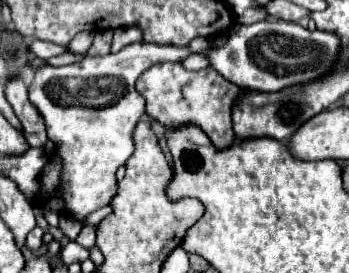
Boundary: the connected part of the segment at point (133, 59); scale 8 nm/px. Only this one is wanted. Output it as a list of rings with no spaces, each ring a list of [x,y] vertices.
[[[146,42],[130,44],[122,48],[118,54],[106,54],[106,56],[84,56],[80,62],[68,64],[68,66],[40,66],[36,70],[36,76],[28,88],[30,102],[38,108],[40,116],[44,118],[44,124],[48,128],[48,138],[56,144],[56,154],[62,158],[62,196],[66,200],[68,212],[76,220],[84,220],[90,212],[102,208],[112,200],[116,194],[116,170],[132,156],[132,130],[140,116],[144,114],[144,98],[136,92],[134,82],[136,78],[148,70],[156,62],[178,62],[186,58],[190,50],[176,48],[176,46],[152,46]]]

